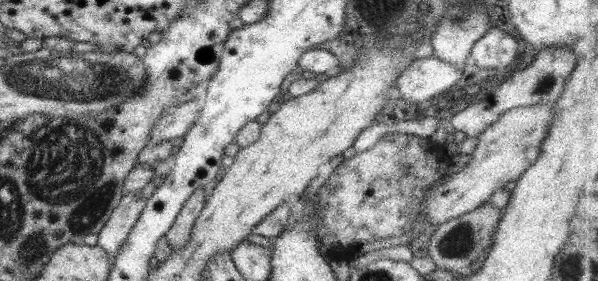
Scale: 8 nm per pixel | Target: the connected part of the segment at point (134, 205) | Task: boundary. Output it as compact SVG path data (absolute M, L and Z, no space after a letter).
M141 192L126 194L106 225L97 233L97 246L104 249L111 259L118 255L128 234L134 229L145 203L141 198Z

